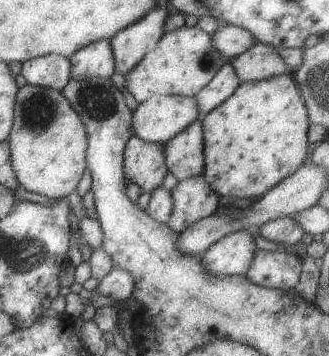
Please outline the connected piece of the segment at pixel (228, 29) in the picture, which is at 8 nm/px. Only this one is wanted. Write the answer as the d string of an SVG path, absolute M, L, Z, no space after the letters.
M220 22L211 34L211 41L212 46L230 61L256 43L250 33L243 28Z

